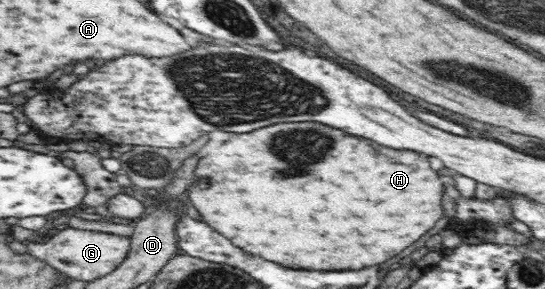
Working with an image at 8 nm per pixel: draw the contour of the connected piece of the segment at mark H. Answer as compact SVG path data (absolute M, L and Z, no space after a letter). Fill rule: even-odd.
M281 122L277 126L265 126L264 129L251 132L234 132L233 136L220 146L199 148L198 158L199 163L187 194L189 201L201 214L203 222L218 234L223 234L223 237L235 246L243 248L245 252L251 252L255 256L261 256L265 260L295 270L361 270L365 266L381 264L397 256L413 242L417 242L443 216L443 208L441 208L443 184L439 174L429 168L429 160L425 154L391 154L391 150L373 146L373 142L365 142L365 138L349 138L349 134L341 134L341 130L329 130L329 126L313 126L313 122L295 122L295 124Z

